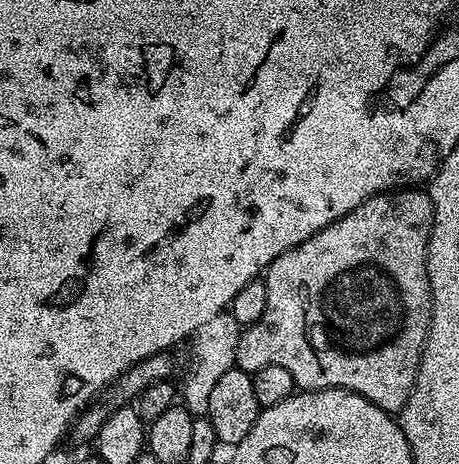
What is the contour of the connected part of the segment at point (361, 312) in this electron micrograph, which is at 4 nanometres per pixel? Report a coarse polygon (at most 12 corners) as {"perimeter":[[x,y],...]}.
{"perimeter":[[370,196],[265,273],[235,367],[398,413],[433,202]]}

